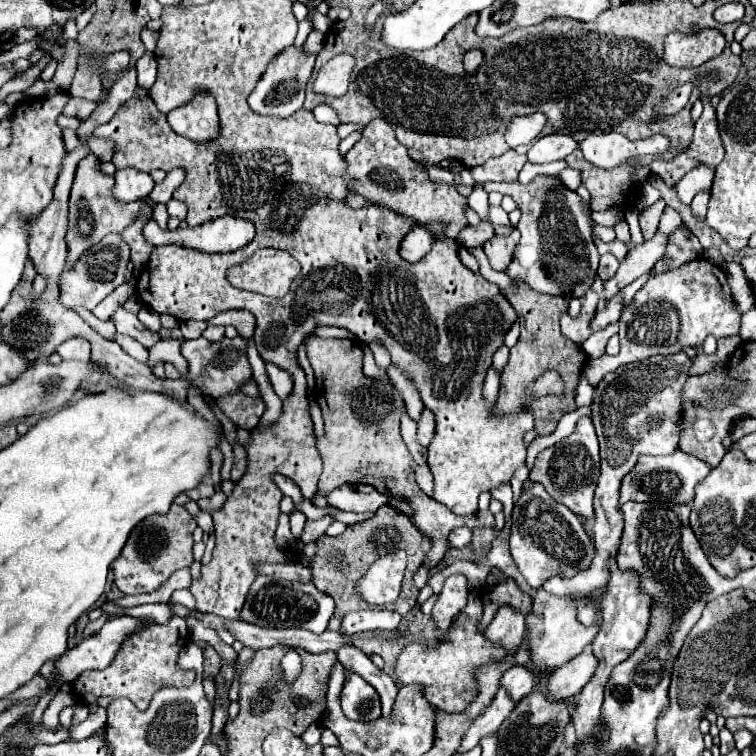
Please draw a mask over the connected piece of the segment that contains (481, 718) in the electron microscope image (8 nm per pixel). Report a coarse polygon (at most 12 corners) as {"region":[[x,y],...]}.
{"region":[[499,690],[471,722],[455,754],[475,748],[493,734],[515,704]]}

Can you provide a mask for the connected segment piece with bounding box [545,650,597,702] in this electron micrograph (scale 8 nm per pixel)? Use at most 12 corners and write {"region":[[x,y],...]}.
{"region":[[583,654],[551,672],[549,698],[565,702],[591,680],[597,658]]}

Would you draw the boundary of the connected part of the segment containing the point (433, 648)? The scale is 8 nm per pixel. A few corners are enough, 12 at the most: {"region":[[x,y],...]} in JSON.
{"region":[[473,592],[451,632],[411,642],[397,682],[421,686],[445,712],[475,698],[475,668],[505,654],[477,630]]}

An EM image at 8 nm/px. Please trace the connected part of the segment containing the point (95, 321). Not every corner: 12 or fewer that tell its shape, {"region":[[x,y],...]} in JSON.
{"region":[[77,308],[89,326],[93,326],[103,338],[115,340],[113,318],[99,320],[91,312]]}

